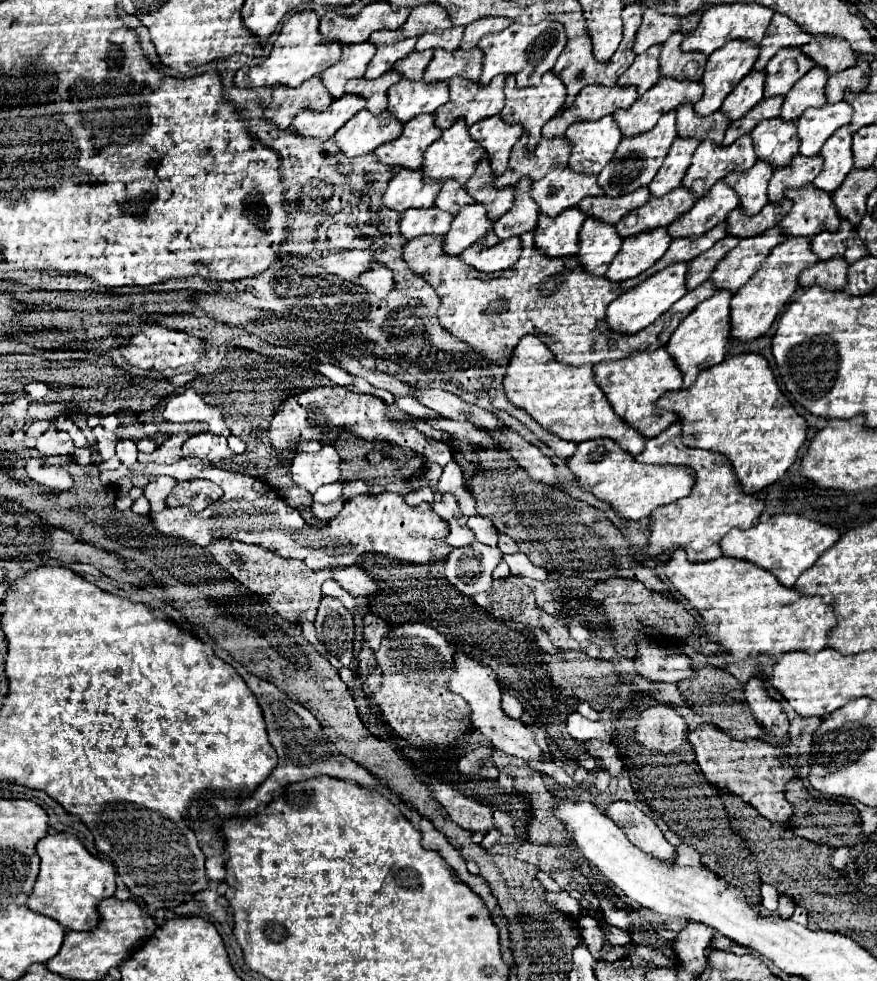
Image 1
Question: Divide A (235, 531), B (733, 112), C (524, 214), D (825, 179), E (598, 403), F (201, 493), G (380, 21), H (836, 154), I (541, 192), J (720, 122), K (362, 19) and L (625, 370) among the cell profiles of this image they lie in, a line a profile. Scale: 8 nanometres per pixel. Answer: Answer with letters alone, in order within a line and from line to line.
A
B
C
D H
E
F
G K
I
J
L

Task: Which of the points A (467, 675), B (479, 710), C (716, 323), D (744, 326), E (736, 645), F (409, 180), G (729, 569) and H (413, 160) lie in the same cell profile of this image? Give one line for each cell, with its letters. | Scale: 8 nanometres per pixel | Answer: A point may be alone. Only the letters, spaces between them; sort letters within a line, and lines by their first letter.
A B
C
D
E G
F
H

